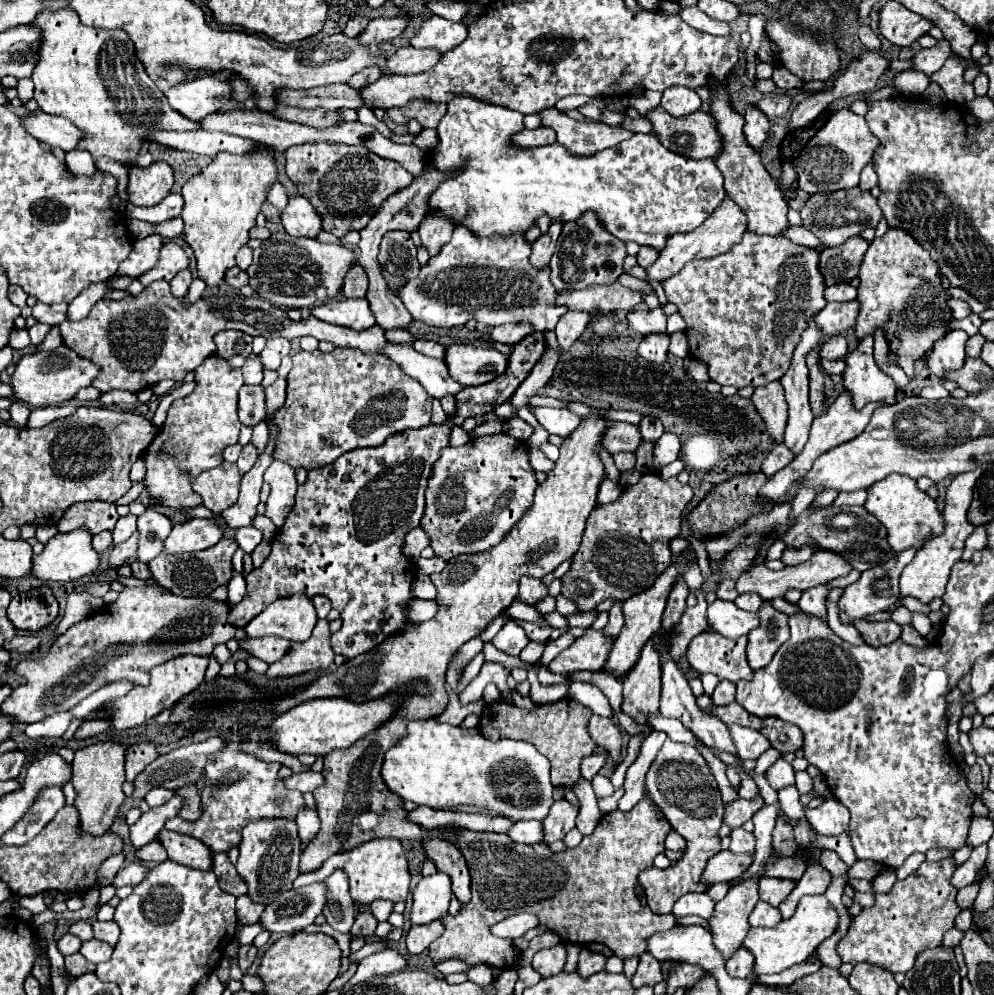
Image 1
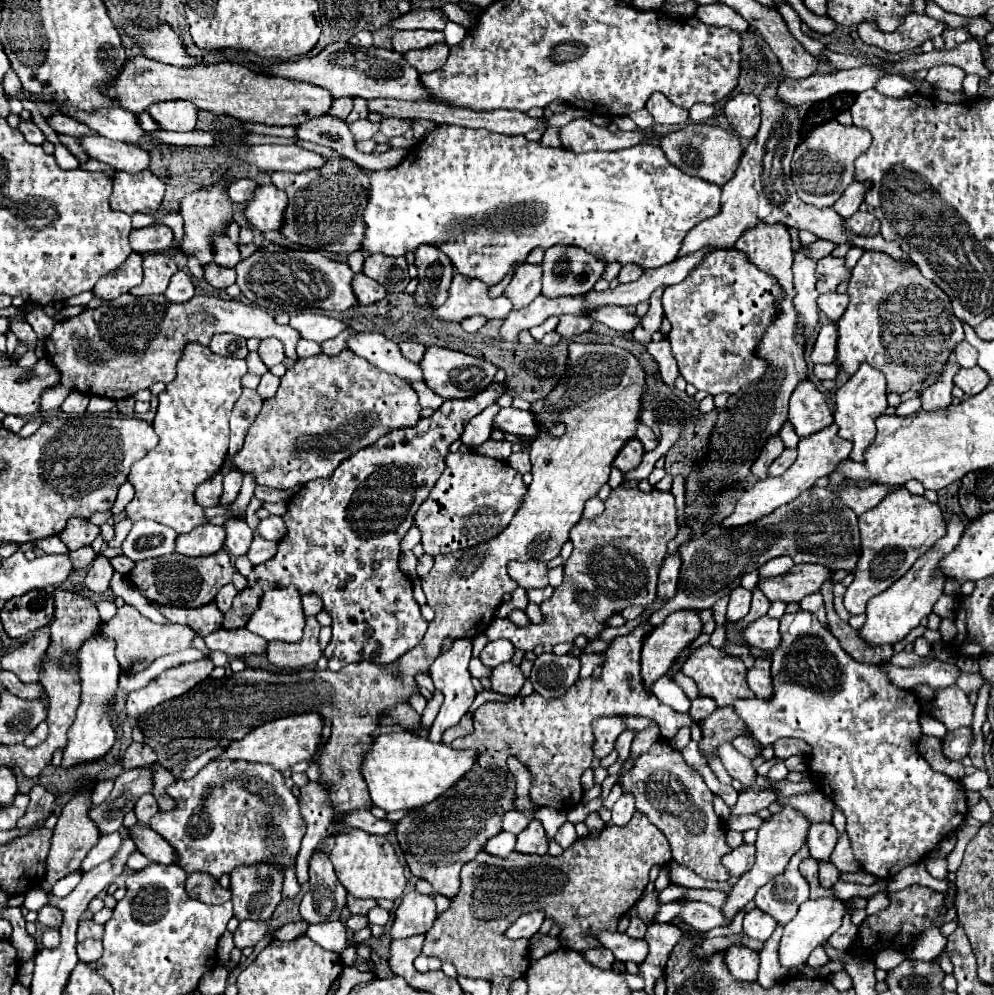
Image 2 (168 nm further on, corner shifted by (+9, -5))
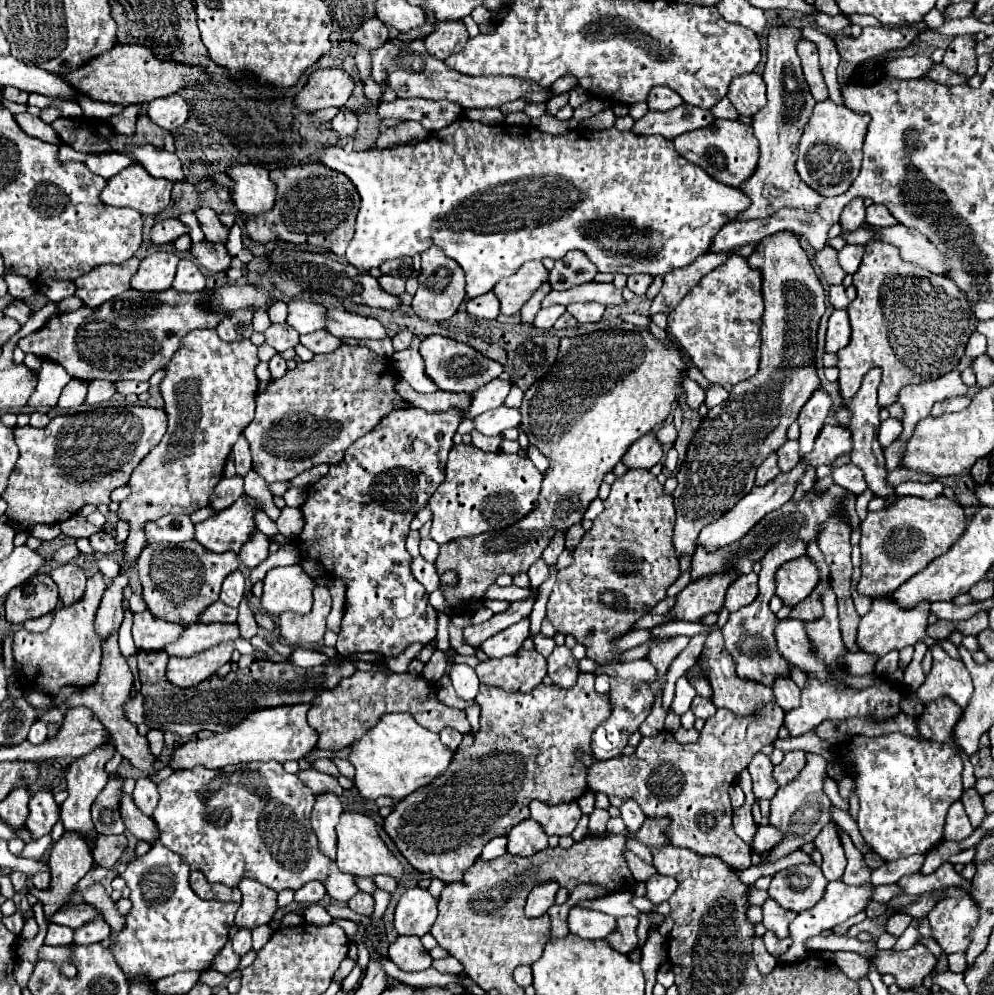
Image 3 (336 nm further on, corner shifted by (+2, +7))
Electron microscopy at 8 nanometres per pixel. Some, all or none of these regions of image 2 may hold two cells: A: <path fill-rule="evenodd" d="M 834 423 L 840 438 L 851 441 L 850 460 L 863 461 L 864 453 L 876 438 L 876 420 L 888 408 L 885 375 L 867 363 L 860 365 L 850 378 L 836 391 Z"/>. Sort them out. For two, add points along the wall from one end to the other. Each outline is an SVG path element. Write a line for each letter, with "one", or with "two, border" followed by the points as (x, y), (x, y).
A: one

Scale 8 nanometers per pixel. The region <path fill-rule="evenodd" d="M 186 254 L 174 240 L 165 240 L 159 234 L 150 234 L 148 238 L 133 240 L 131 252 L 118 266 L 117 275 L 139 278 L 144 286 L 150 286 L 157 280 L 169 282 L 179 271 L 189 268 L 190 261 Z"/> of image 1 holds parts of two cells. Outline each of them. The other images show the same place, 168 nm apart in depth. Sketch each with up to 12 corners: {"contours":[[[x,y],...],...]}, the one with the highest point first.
{"contours":[[[165,238],[133,240],[117,275],[139,278],[158,263]],[[164,240],[158,263],[140,275],[144,286],[169,282],[190,261],[174,240]]]}

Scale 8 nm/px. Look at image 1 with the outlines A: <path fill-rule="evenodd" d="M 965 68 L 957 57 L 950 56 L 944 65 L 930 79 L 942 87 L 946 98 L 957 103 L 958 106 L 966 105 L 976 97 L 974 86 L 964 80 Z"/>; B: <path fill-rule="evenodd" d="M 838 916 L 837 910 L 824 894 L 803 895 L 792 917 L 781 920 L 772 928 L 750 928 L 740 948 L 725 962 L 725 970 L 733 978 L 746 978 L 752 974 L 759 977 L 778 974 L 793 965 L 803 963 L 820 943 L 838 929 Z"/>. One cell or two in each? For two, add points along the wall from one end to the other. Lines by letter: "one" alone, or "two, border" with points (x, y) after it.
A: one
B: two, border (740, 946), (743, 946), (753, 956), (753, 973)

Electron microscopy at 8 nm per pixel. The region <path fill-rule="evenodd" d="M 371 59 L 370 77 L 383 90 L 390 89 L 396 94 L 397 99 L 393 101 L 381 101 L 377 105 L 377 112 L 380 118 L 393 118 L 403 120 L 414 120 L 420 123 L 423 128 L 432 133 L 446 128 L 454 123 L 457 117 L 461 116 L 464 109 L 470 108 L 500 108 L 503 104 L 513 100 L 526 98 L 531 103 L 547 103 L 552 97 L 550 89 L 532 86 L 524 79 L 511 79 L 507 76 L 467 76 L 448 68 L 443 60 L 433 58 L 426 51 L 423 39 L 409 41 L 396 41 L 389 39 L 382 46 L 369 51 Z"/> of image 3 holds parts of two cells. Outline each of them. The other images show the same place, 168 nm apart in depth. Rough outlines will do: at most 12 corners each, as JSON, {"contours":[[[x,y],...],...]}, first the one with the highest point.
{"contours":[[[423,39],[369,51],[370,77],[397,98],[464,109],[547,103],[550,89],[507,76],[467,76]],[[446,100],[381,101],[380,118],[414,120],[429,133],[464,111]]]}

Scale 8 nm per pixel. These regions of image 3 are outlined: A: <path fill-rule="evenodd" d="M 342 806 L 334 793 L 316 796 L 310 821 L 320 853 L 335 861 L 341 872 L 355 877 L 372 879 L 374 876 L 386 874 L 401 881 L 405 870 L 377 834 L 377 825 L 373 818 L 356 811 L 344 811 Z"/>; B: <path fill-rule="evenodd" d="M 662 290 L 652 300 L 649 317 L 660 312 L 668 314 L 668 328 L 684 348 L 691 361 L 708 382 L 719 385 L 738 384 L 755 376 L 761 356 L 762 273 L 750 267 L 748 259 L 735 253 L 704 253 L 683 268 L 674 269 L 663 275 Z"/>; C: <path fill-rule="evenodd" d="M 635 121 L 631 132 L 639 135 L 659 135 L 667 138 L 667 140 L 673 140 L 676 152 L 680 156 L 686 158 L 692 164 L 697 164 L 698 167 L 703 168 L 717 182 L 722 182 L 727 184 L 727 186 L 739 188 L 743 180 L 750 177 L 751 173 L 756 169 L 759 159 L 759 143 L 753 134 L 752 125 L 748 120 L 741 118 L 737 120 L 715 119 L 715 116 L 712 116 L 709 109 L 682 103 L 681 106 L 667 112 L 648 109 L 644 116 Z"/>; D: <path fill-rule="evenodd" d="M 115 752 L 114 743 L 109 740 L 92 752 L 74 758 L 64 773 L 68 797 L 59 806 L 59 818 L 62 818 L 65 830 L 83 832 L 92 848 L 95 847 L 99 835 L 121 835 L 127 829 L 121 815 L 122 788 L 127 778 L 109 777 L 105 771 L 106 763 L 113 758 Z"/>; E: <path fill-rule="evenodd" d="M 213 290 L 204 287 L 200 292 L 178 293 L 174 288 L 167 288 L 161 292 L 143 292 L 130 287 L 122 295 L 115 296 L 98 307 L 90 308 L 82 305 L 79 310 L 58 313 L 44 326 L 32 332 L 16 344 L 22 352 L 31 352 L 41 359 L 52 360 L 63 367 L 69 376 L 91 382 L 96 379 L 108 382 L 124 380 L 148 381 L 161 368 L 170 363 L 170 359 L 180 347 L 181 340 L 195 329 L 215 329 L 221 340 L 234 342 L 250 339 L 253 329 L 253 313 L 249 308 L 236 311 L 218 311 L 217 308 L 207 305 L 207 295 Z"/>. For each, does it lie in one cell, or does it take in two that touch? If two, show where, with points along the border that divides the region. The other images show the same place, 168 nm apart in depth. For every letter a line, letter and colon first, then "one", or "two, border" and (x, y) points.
A: two, border (343, 810), (334, 828), (336, 832), (335, 861)
B: two, border (729, 253), (721, 264), (708, 271), (681, 298), (669, 314)
C: two, border (714, 120), (703, 127), (684, 131), (673, 141)
D: two, border (109, 777), (90, 807), (91, 822), (94, 831), (98, 835)
E: two, border (233, 313), (223, 318), (215, 328)

